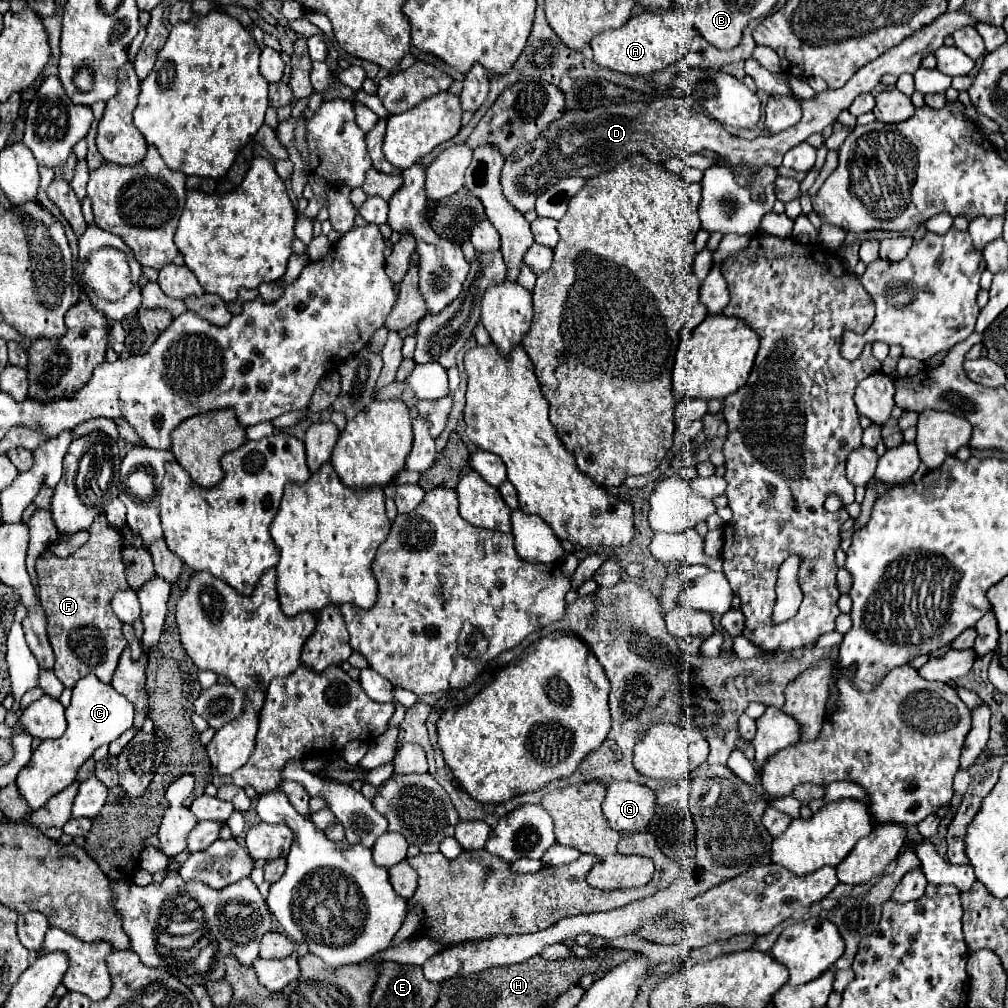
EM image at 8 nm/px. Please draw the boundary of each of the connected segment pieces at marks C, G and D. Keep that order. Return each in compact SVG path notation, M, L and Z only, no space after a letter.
M88 675L82 677L72 691L72 701L66 709L66 719L68 719L68 729L62 737L58 739L44 739L38 749L34 749L28 765L18 773L16 785L22 793L22 797L28 801L28 805L36 811L46 801L60 793L64 787L68 787L76 775L82 763L92 757L92 753L104 745L132 729L134 721L134 709L126 701L126 697L118 695L116 689L112 689L110 683L102 683L98 677Z
M632 781L610 783L602 803L608 825L620 833L642 831L652 819L654 807L654 791Z
M958 11L944 13L936 21L932 21L932 25L926 25L924 29L920 29L920 33L906 37L900 45L892 47L888 53L864 65L842 89L822 91L816 95L816 101L806 101L796 97L802 107L802 119L792 129L786 129L784 133L774 137L756 137L752 141L732 137L718 121L710 119L706 113L698 109L692 109L691 97L686 99L660 97L644 103L620 103L620 105L600 107L592 111L580 111L580 109L564 111L564 115L552 121L552 125L548 125L548 129L540 137L536 137L536 141L516 147L506 157L502 177L500 177L504 197L512 201L512 205L520 213L528 213L534 209L536 197L540 197L544 189L552 187L560 179L596 177L598 173L612 169L616 161L622 161L624 157L634 155L638 151L656 163L664 163L670 157L686 159L688 155L700 153L702 149L706 149L708 153L716 153L736 163L752 163L752 165L768 163L772 167L780 167L782 157L784 153L788 153L788 149L796 147L812 133L820 133L824 127L832 125L838 113L842 109L848 109L856 95L874 91L882 75L890 73L900 77L902 73L918 71L920 61L928 53L934 53L942 45L944 37L952 35L954 29L960 29L966 25L974 25L974 21L966 13L958 13Z

